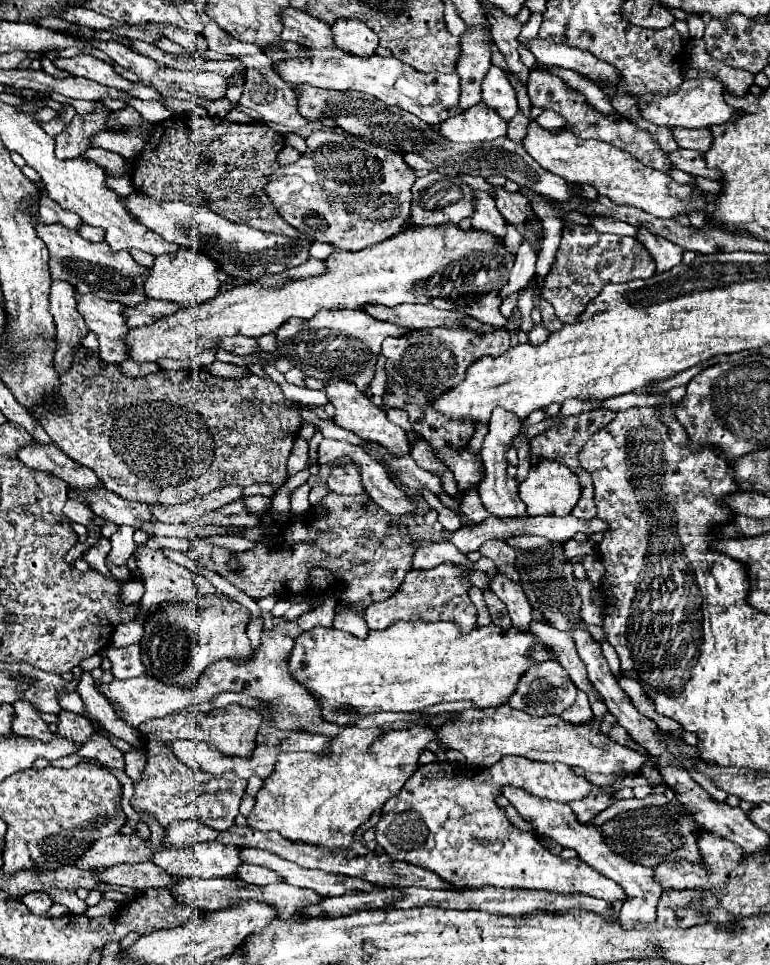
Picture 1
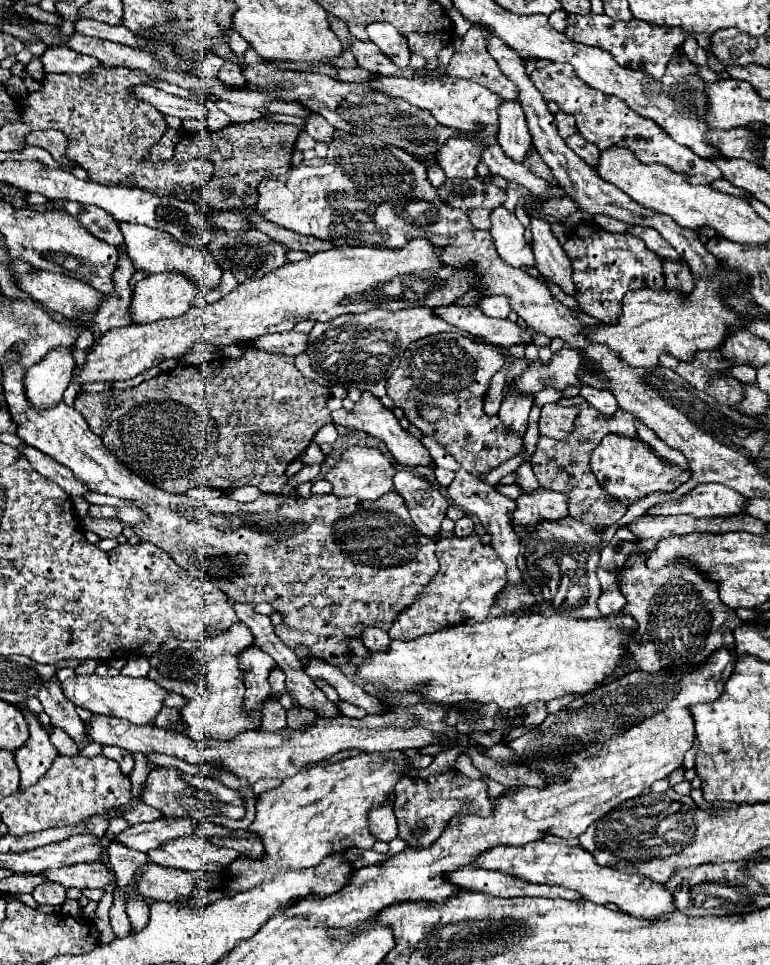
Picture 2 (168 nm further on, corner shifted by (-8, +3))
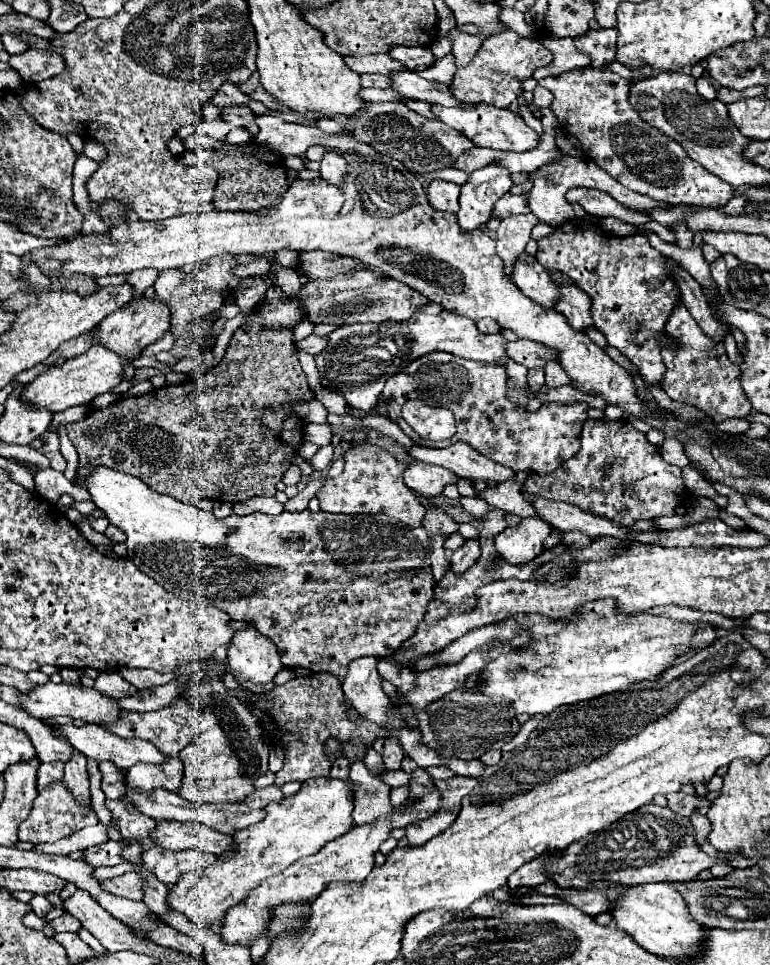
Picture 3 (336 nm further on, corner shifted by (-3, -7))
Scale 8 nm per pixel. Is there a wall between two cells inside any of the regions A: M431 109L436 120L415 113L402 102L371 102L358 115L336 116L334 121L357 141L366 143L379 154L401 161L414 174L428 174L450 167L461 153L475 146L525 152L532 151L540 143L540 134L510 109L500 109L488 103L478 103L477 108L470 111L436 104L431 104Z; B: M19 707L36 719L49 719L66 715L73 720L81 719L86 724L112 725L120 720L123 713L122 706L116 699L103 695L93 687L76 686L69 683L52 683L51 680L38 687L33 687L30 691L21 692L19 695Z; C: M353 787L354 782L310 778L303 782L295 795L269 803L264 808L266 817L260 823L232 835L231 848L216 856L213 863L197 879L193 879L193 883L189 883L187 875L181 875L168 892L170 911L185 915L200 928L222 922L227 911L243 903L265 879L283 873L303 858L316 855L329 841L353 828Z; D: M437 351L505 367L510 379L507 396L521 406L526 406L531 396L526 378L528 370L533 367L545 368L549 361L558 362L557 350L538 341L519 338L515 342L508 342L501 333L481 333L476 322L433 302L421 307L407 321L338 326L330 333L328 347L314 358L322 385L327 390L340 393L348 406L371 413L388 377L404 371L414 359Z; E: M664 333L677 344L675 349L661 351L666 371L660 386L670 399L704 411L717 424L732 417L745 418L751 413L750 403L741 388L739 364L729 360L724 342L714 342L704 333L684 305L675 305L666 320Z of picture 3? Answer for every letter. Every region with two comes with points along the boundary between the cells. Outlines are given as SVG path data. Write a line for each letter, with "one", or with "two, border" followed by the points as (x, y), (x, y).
A: two, border (436, 120), (441, 120), (448, 126), (458, 130), (475, 145)
B: one
C: one
D: two, border (508, 342), (505, 345), (505, 352), (528, 369)
E: one

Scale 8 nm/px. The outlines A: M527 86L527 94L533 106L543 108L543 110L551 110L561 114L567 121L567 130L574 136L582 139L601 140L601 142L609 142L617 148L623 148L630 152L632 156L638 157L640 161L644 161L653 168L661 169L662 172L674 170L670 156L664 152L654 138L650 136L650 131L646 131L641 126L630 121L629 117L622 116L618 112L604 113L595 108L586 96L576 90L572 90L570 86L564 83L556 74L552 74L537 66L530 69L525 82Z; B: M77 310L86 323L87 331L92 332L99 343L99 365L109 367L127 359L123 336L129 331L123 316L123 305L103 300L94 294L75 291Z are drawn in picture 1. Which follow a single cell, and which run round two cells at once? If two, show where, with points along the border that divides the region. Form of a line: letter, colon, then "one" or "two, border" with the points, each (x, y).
A: one
B: one

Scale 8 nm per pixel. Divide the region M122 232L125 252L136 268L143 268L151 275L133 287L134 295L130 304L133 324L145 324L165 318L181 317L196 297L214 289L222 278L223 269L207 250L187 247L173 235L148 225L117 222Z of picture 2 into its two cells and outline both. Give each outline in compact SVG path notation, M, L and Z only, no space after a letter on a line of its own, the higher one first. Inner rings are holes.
M117 222L122 232L125 252L129 255L133 265L136 268L143 268L150 274L162 272L180 272L194 280L202 291L202 295L214 289L222 278L223 269L217 264L207 250L198 250L187 247L181 240L173 235L157 228L148 227L148 225L127 224Z
M180 272L151 274L133 287L134 295L130 304L133 324L145 324L165 318L181 317L186 313L196 297L202 295L199 285Z

